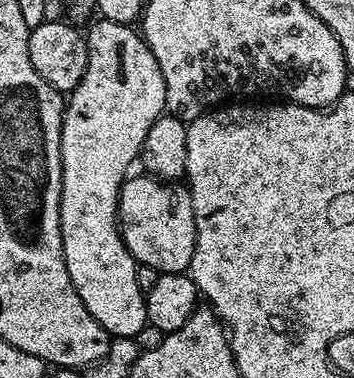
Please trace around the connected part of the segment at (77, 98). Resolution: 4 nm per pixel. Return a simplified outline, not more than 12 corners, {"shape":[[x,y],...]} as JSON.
{"shape":[[97,18],[60,134],[70,281],[109,336],[148,326],[116,217],[165,114],[135,26]]}

